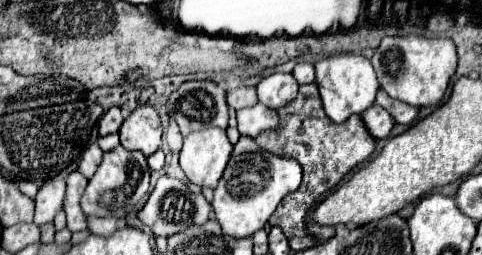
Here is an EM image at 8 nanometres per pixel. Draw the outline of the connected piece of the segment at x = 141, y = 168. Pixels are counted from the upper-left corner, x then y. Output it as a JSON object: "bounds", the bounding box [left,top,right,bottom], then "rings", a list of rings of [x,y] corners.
{"bounds":[80,145,150,217],"rings":[[[118,145],[112,151],[104,153],[100,167],[88,181],[88,187],[80,201],[82,211],[86,215],[96,217],[126,217],[148,193],[148,181],[150,181],[150,169],[146,157],[140,151],[128,151],[122,145]]]}

